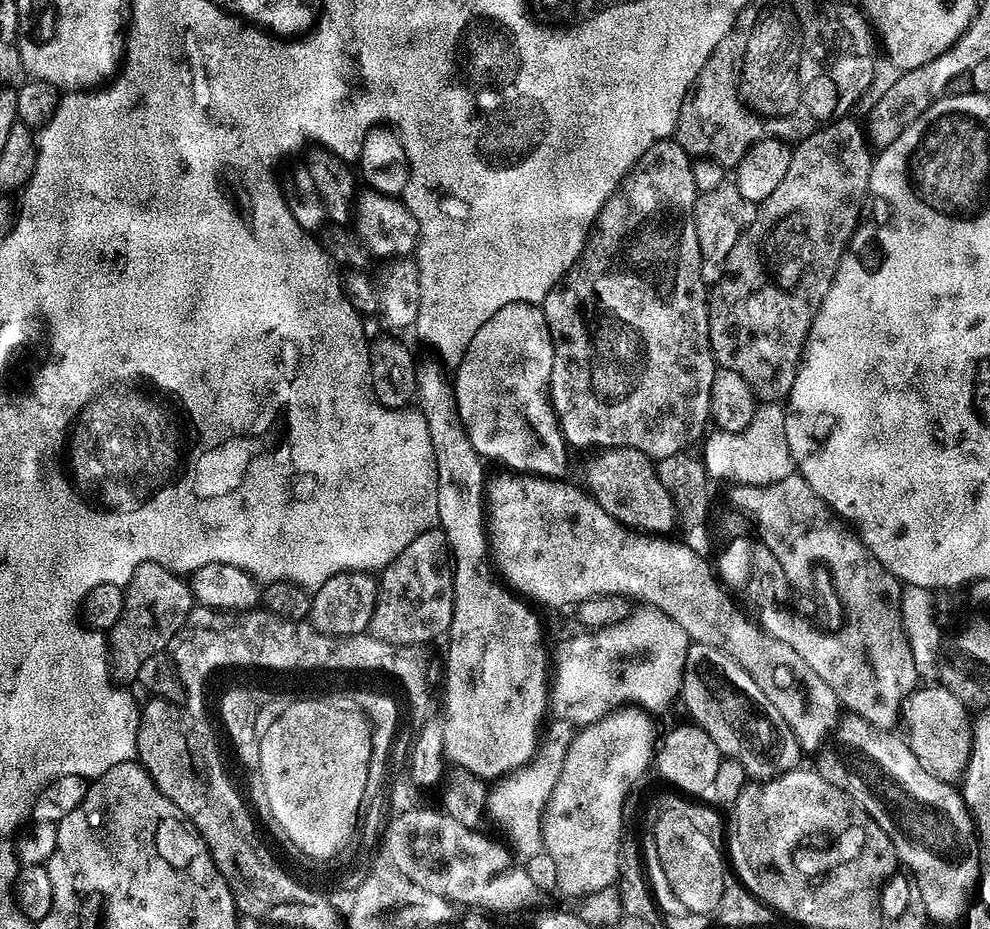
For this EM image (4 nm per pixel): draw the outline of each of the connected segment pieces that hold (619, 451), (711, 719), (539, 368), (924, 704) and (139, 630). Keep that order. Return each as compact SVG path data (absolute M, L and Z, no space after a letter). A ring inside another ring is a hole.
M609 448L600 452L588 464L590 495L606 514L623 521L629 527L652 534L668 534L677 527L676 507L656 473L656 464L633 448Z
M689 643L680 691L692 715L689 717L714 738L721 757L737 760L753 781L773 780L801 767L802 749L794 730L790 730L786 718L778 714L774 702L766 698L758 682L754 682L730 654L714 646Z
M523 302L501 304L489 320L482 322L478 334L470 338L470 346L466 346L462 362L454 368L456 409L466 426L474 450L481 458L490 456L509 464L512 467L509 469L531 470L549 478L561 475L560 468L568 464L569 449L560 432L560 421L552 409L550 374L553 366L554 350L543 307Z
M943 686L935 687L917 687L908 698L906 702L906 720L908 716L906 739L911 744L917 758L923 761L929 771L943 780L956 782L970 768L974 724L971 719L968 721L969 709L950 689Z
M142 562L142 566L138 566L138 570L134 570L130 582L124 588L122 618L118 618L118 622L106 636L110 645L110 668L115 679L120 682L135 681L138 670L142 670L142 662L146 662L146 658L163 653L171 645L174 634L178 634L178 630L182 630L193 607L192 590L189 581L183 575L158 566L158 562Z

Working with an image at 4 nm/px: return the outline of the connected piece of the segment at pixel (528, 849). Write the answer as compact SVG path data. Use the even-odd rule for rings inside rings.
M536 750L527 763L521 764L515 770L507 773L503 778L497 779L491 785L488 794L487 815L508 835L507 843L514 849L515 855L520 858L527 858L538 854L544 847L544 807L554 790L554 782L558 782L558 768L555 763L544 764L542 751Z

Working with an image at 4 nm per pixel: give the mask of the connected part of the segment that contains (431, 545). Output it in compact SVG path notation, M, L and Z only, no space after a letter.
M439 527L418 534L418 538L379 573L376 605L368 623L371 636L397 646L428 646L431 640L439 636L441 639L452 625L454 614L453 569L446 534Z

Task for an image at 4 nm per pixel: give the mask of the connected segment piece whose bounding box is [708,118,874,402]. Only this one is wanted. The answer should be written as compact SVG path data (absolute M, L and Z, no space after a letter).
M837 118L799 141L792 148L786 178L782 178L774 194L757 207L754 222L738 242L734 242L734 250L730 250L724 277L711 285L708 321L712 357L719 367L738 370L738 374L750 382L757 401L787 401L790 386L794 386L814 314L818 314L822 298L826 298L826 290L830 290L830 282L834 282L842 254L861 223L860 211L863 208L865 211L869 199L868 179L874 158L868 152L865 129L861 125L859 128L852 118Z

